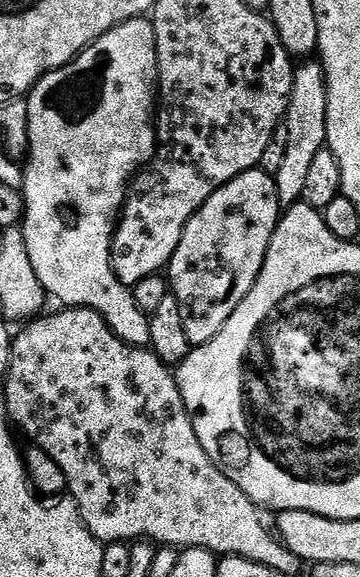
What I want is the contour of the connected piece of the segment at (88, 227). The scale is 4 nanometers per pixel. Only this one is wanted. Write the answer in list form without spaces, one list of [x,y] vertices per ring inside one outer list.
[[[138,17],[105,31],[103,37],[99,37],[90,47],[86,47],[73,62],[66,63],[57,71],[46,73],[29,92],[27,102],[29,105],[29,154],[27,162],[24,164],[25,186],[23,188],[25,200],[23,230],[27,245],[27,257],[31,257],[31,265],[35,268],[35,274],[39,276],[39,281],[43,281],[46,296],[53,298],[54,295],[66,308],[90,307],[95,313],[99,313],[99,317],[103,317],[107,321],[109,328],[124,343],[140,344],[143,335],[142,332],[140,335],[139,332],[133,331],[133,323],[139,322],[140,319],[142,322],[143,313],[139,309],[139,305],[135,305],[132,290],[125,287],[123,281],[119,281],[113,268],[113,232],[125,206],[131,180],[138,174],[139,169],[144,168],[153,160],[153,154],[157,152],[155,108],[159,102],[159,80],[157,77],[157,46],[155,45],[152,22],[148,18]]]

